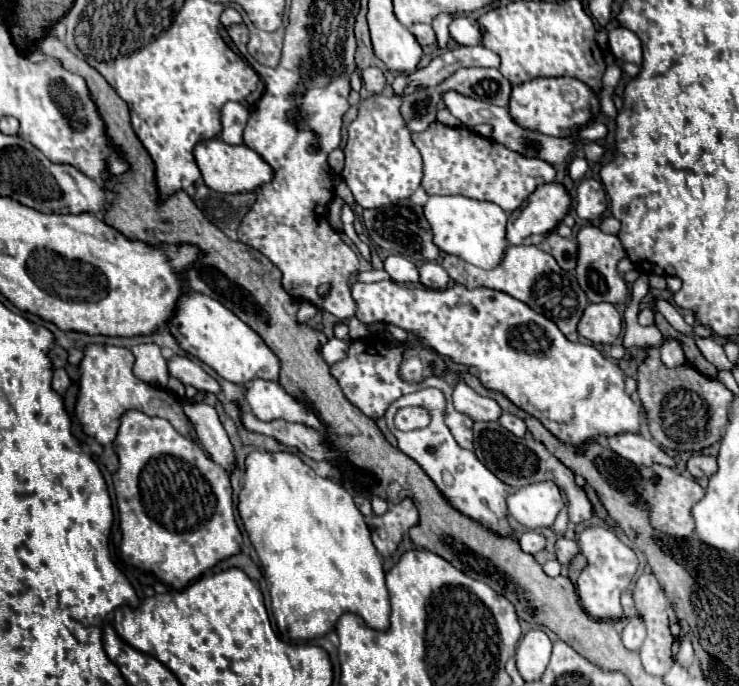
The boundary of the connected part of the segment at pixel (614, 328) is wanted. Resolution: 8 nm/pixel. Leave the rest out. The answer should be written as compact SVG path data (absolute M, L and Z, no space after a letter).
M590 303L578 325L578 333L592 343L614 343L620 331L620 313L610 303Z

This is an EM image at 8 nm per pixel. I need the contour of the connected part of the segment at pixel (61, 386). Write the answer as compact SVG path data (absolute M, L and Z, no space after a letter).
M56 369L56 371L54 371L54 381L52 381L54 391L60 393L60 395L64 395L66 389L68 389L68 385L70 385L70 377L68 377L66 369Z

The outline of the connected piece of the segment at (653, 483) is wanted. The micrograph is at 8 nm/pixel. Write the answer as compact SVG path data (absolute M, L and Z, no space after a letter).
M652 465L652 467L640 469L638 485L642 491L642 501L648 503L648 507L650 507L650 519L652 519L654 529L664 531L674 537L692 537L694 535L692 507L704 497L704 489L694 479L682 477L676 469L670 469L664 465Z

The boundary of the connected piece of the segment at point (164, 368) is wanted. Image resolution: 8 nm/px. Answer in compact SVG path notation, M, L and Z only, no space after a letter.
M140 343L132 347L132 353L136 357L134 375L146 383L152 383L154 387L166 387L170 373L166 361L160 355L160 347L154 343Z

